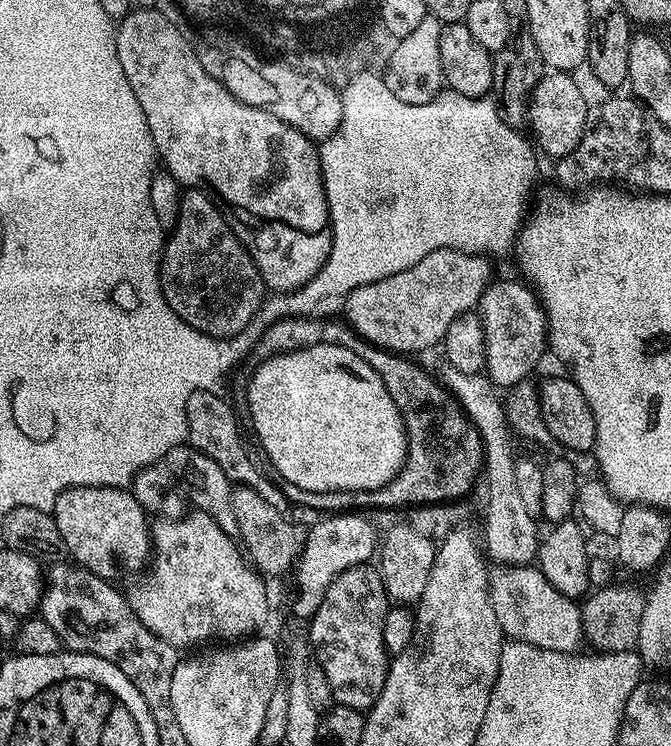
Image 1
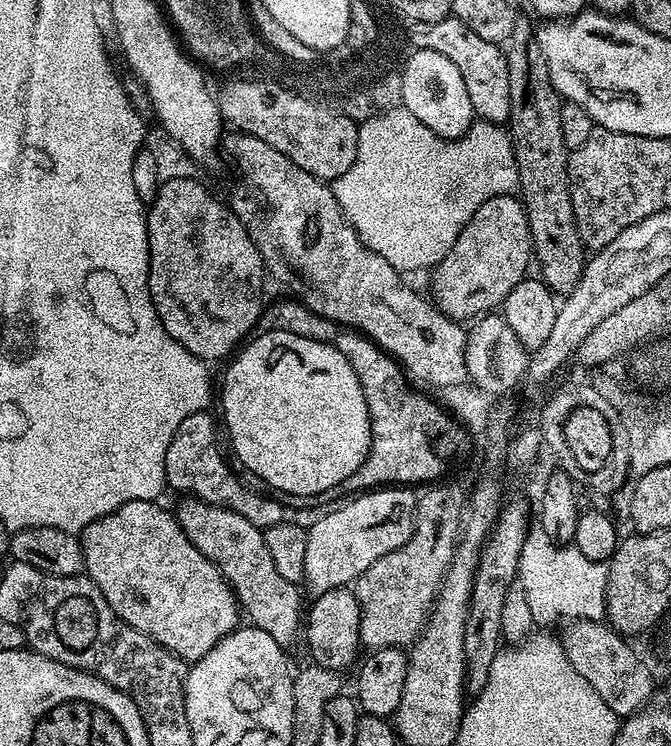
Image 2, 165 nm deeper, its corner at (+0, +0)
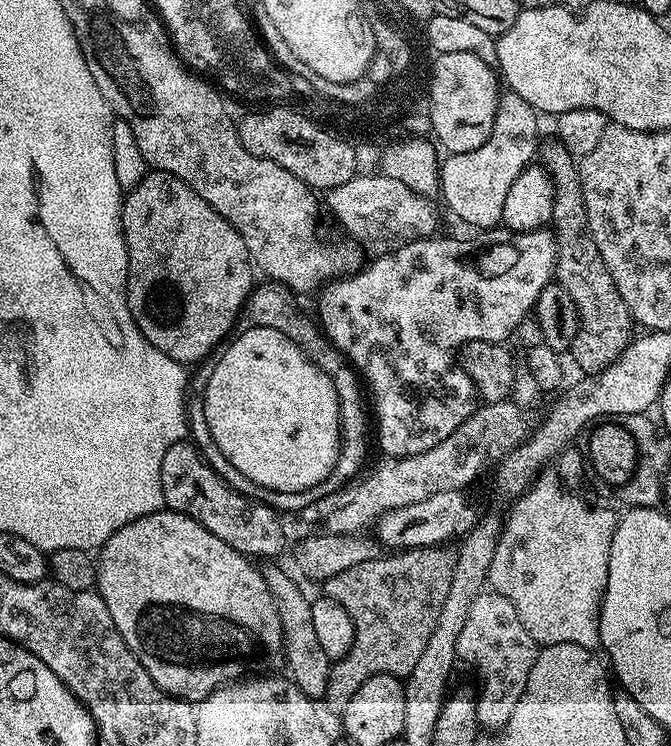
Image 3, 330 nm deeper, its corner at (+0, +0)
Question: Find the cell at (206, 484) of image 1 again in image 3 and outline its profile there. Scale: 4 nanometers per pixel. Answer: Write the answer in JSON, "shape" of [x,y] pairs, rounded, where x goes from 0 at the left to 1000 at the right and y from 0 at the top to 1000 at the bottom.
{"shape":[[[398,763],[393,777],[402,786],[402,796],[414,812],[414,828],[420,834],[423,851],[422,894],[429,894],[428,905],[437,917],[450,925],[450,930],[466,936],[477,936],[487,929],[489,910],[492,909],[492,887],[480,871],[480,866],[468,846],[468,832],[463,828],[465,804],[449,791],[440,776],[414,763]]]}

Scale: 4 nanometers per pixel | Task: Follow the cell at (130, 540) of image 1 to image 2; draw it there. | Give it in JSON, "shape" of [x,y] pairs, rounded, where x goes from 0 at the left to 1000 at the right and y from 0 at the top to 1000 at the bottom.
{"shape":[[[230,670],[188,673],[182,678],[176,678],[176,684],[158,689],[140,700],[134,700],[134,705],[128,705],[116,718],[122,732],[122,743],[125,744],[125,767],[133,777],[140,779],[143,790],[155,798],[158,807],[164,807],[170,823],[176,828],[182,828],[182,834],[188,834],[200,845],[218,850],[230,861],[235,861],[247,871],[258,874],[268,885],[291,887],[301,883],[313,871],[319,871],[319,866],[325,866],[325,861],[331,861],[331,855],[337,855],[337,850],[352,846],[361,831],[361,816],[352,808],[352,796],[347,794],[346,787],[341,786],[338,777],[334,776],[334,771],[300,743],[295,732],[289,732],[289,727],[283,727],[283,721],[277,721],[277,716],[268,708],[261,690],[252,682],[249,686],[241,677],[243,674]]]}

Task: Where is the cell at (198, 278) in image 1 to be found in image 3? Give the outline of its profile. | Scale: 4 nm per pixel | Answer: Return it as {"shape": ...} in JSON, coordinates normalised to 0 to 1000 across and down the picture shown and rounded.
{"shape":[[[225,227],[206,249],[189,253],[179,291],[191,336],[191,409],[218,458],[276,491],[320,473],[335,460],[334,449],[350,437],[352,428],[359,428],[379,385],[379,355],[355,308],[307,265],[295,265],[277,244],[232,227]]]}

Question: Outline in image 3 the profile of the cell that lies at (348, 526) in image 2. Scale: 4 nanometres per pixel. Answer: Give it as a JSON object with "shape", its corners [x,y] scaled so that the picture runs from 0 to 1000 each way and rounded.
{"shape":[[[659,658],[642,664],[629,673],[569,688],[557,702],[557,718],[578,737],[607,737],[610,735],[642,735],[669,728],[671,723],[689,721],[709,702],[712,685],[700,673],[693,658]]]}

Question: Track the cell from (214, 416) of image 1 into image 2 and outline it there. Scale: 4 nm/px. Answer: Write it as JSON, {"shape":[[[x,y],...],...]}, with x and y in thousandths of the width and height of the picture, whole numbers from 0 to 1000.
{"shape":[[[310,550],[298,552],[282,552],[277,560],[268,563],[268,570],[259,576],[253,587],[253,603],[247,603],[247,649],[252,655],[264,654],[265,658],[274,660],[276,666],[306,670],[308,676],[323,676],[332,681],[349,684],[367,694],[367,700],[379,700],[379,705],[387,709],[396,709],[402,705],[414,705],[425,701],[426,682],[404,664],[392,665],[387,660],[380,660],[376,654],[368,654],[355,639],[346,634],[343,623],[334,618],[331,607],[322,602],[322,579],[316,575],[316,558]]]}

